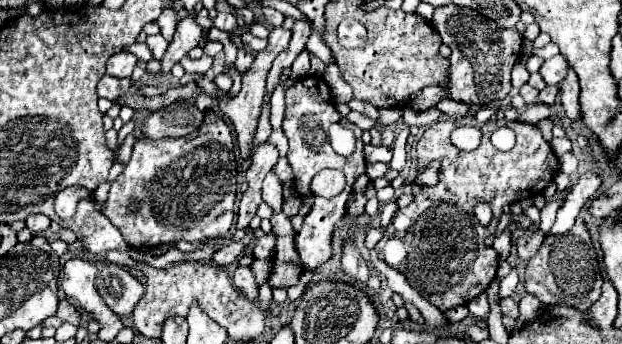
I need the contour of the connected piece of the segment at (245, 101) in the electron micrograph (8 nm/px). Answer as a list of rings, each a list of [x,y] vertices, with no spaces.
[[[272,28],[270,36],[268,36],[268,46],[264,50],[260,50],[256,56],[254,56],[254,62],[252,66],[242,74],[242,90],[232,98],[228,100],[226,104],[222,104],[220,112],[232,120],[234,128],[236,128],[236,134],[238,134],[238,146],[240,146],[240,156],[244,160],[250,160],[254,148],[252,148],[252,142],[254,142],[254,134],[256,134],[256,126],[258,126],[258,120],[260,120],[260,114],[262,114],[262,100],[264,100],[264,92],[266,92],[266,74],[274,62],[274,58],[288,46],[290,42],[290,30],[284,30],[284,28]]]

